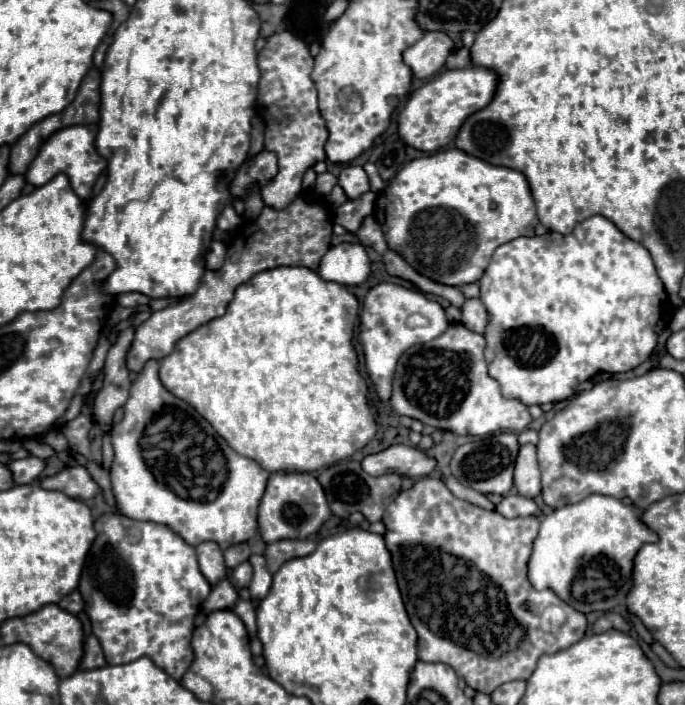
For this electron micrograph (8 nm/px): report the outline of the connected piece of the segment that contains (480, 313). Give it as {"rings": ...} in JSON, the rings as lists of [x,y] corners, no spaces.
{"rings":[[[473,298],[473,300],[465,300],[463,308],[461,308],[463,316],[461,316],[461,322],[477,332],[477,334],[483,334],[485,332],[485,326],[487,326],[487,308],[483,306],[481,300]]]}

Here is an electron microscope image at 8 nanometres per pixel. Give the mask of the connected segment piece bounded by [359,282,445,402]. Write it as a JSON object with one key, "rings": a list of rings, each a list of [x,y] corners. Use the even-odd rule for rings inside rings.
{"rings":[[[389,282],[377,284],[369,290],[365,302],[363,302],[363,312],[361,312],[361,334],[359,340],[363,344],[365,352],[365,366],[371,376],[371,382],[377,386],[377,396],[387,402],[391,396],[391,378],[397,366],[399,356],[413,344],[419,342],[429,342],[445,332],[441,324],[443,310],[437,306],[437,302],[427,300],[425,294],[417,290],[409,290],[403,286],[395,286]],[[413,314],[421,314],[427,318],[425,326],[407,326],[405,320],[409,320]]]}

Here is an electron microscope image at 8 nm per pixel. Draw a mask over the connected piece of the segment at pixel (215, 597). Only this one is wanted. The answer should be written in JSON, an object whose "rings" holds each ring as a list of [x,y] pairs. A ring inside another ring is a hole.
{"rings":[[[223,580],[211,592],[209,610],[231,610],[233,608],[233,600],[237,600],[237,592],[227,580]]]}

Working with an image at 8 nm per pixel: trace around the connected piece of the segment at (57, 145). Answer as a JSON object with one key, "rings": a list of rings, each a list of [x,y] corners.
{"rings":[[[67,126],[63,130],[57,130],[41,148],[41,152],[37,154],[35,162],[31,162],[25,180],[33,186],[43,186],[47,184],[51,178],[55,178],[55,174],[67,174],[73,192],[83,200],[89,202],[91,200],[91,192],[93,192],[93,184],[97,180],[97,176],[105,170],[107,162],[103,156],[97,154],[95,150],[95,136],[97,136],[97,126]]]}

